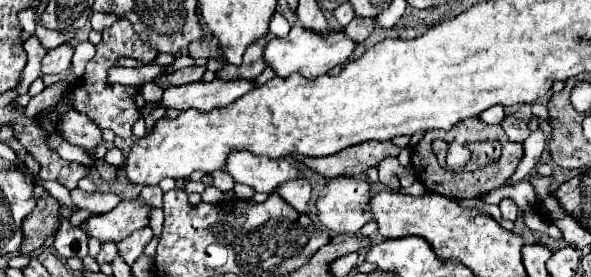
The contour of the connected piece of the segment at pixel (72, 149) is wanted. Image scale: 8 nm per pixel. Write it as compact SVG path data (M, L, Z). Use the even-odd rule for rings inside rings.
M56 133L50 135L50 145L52 145L52 147L58 147L58 153L60 153L62 159L66 159L66 161L80 163L80 165L86 165L86 167L92 167L92 165L94 165L94 157L92 157L84 147L76 147L76 145L64 141L62 137L58 137Z

